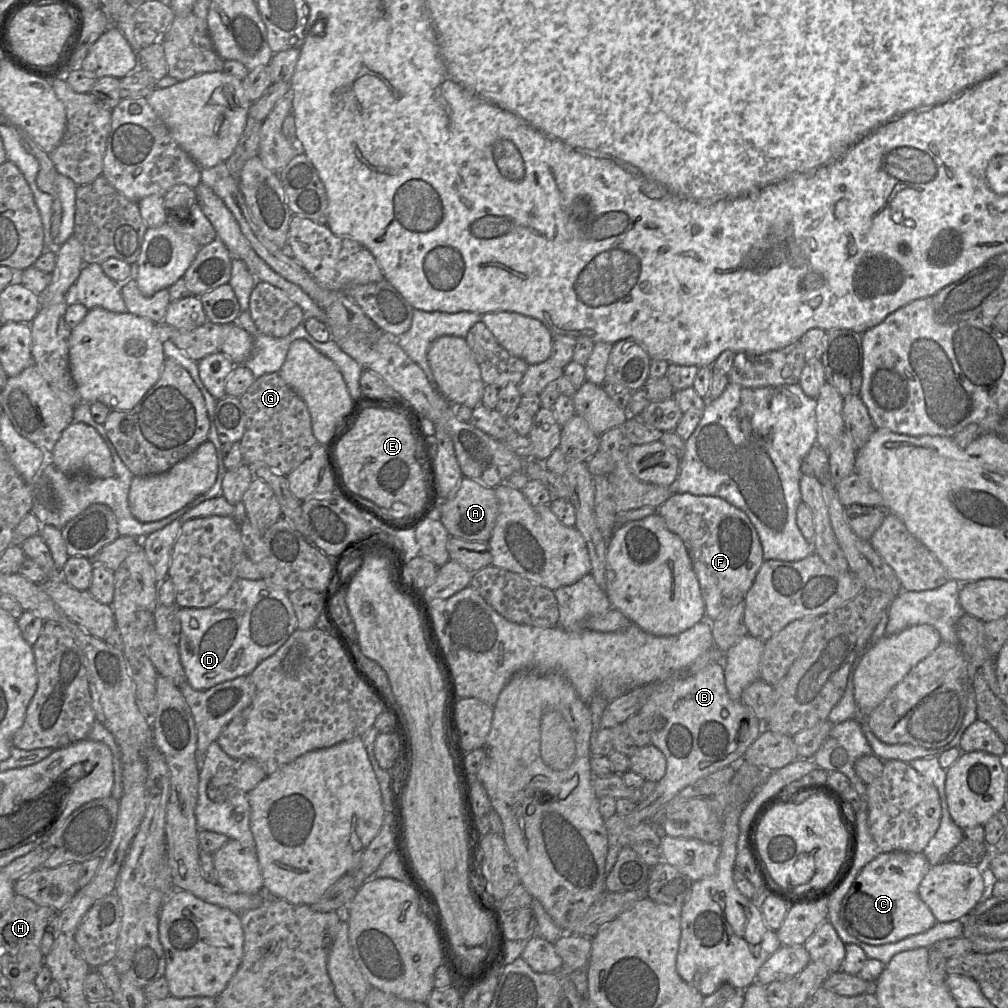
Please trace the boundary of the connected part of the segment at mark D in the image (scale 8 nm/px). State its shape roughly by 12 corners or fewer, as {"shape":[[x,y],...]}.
{"shape":[[237,579],[180,608],[196,690],[250,675],[298,629],[288,592]]}

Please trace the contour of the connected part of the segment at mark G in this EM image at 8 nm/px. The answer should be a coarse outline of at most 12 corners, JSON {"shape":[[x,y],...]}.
{"shape":[[278,372],[239,400],[252,470],[287,476],[316,449],[308,407]]}

